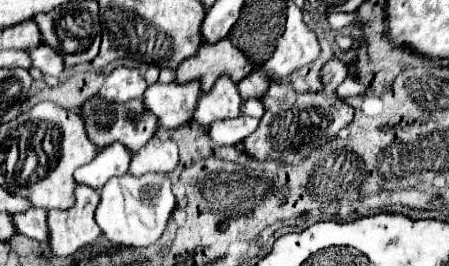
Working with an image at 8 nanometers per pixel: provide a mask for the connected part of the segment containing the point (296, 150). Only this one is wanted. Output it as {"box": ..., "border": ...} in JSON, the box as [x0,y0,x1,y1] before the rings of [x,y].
{"box":[243,81,355,163],"border":[[[273,81],[267,93],[261,97],[265,115],[253,135],[249,135],[243,145],[245,151],[259,161],[279,161],[279,163],[299,163],[313,149],[325,145],[341,129],[351,125],[355,109],[337,97],[335,91],[323,89],[319,93],[297,93],[285,81]]]}

